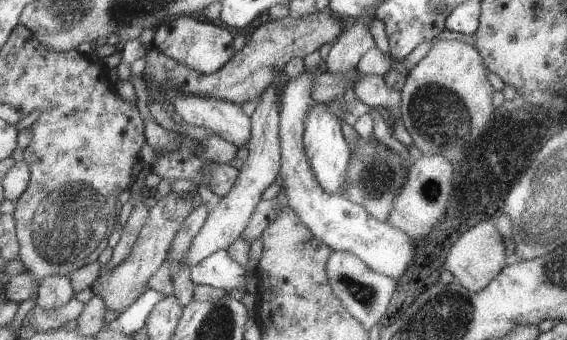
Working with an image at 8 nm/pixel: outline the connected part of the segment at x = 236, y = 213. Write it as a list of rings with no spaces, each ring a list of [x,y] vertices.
[[[277,81],[275,86],[270,86],[258,99],[257,109],[253,112],[253,116],[250,117],[253,120],[253,134],[248,144],[249,150],[247,152],[249,156],[243,162],[243,167],[239,170],[239,175],[237,176],[237,180],[235,180],[235,184],[233,184],[233,188],[229,190],[229,194],[223,197],[215,208],[209,211],[205,223],[201,226],[201,231],[193,238],[193,242],[191,242],[191,246],[189,246],[187,254],[185,254],[183,264],[189,266],[189,268],[196,266],[207,256],[211,256],[211,254],[222,249],[227,249],[235,240],[241,237],[243,230],[247,228],[247,224],[249,224],[249,220],[253,216],[253,212],[255,212],[255,208],[257,208],[257,204],[262,201],[262,194],[280,175],[281,140],[279,140],[279,88],[277,88]]]

